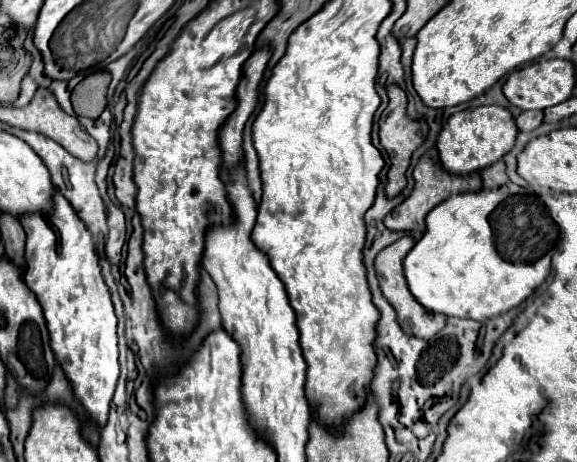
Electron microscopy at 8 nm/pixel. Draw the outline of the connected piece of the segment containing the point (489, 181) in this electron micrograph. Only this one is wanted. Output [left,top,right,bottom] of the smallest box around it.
[481,162,509,188]

